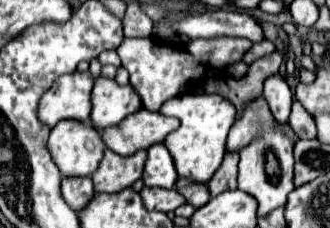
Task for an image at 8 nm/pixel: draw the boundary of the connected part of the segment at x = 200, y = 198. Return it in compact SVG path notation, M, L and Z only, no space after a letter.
M178 179L176 181L176 191L180 191L180 195L186 199L186 203L194 205L196 209L204 207L210 201L210 193L208 187L196 187L196 183L188 183L188 179Z

